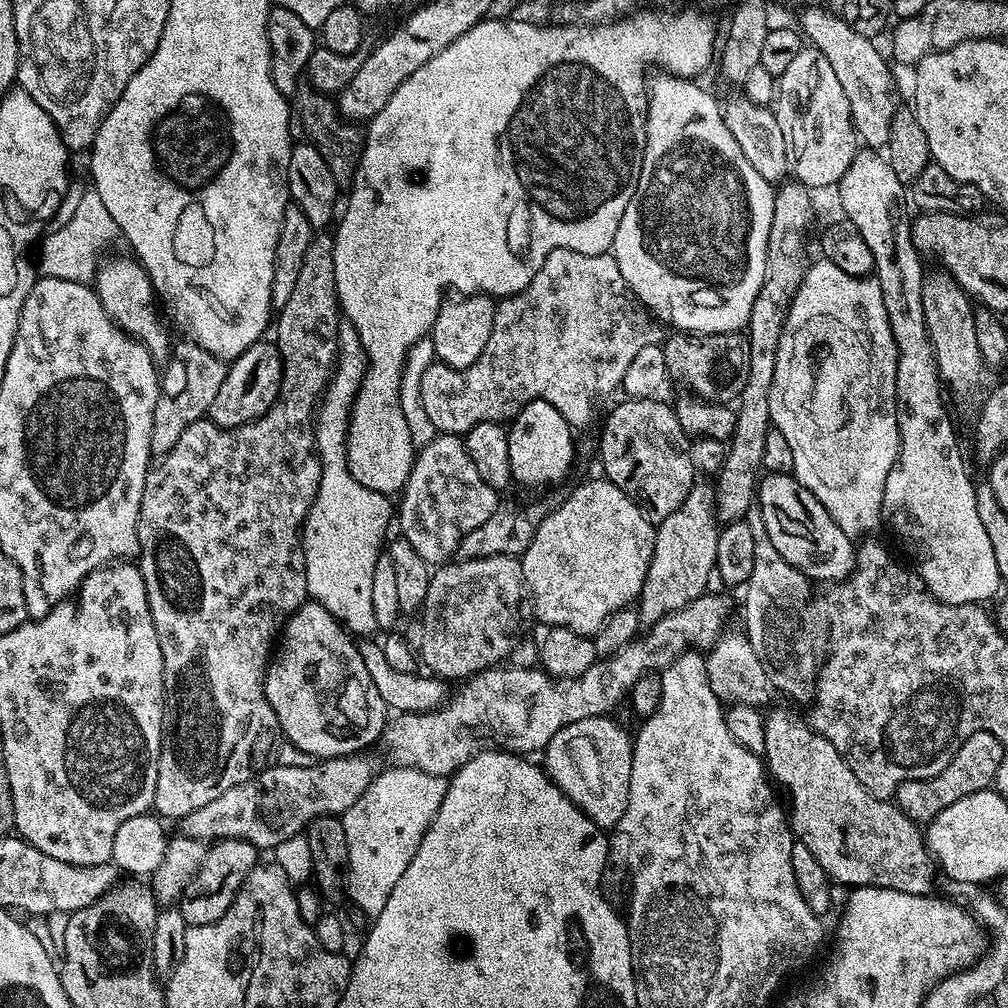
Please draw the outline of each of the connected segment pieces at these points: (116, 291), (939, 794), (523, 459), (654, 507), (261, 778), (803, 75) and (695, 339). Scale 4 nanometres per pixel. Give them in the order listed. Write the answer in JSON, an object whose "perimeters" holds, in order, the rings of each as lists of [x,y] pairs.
{"perimeters":[[[[131,255],[128,256],[108,262],[106,260],[97,267],[94,277],[96,293],[108,317],[122,331],[128,333],[132,339],[145,344],[153,360],[167,361],[170,355],[170,339],[168,340],[168,332],[164,329],[165,321],[158,311],[158,297],[156,291],[152,289],[152,280],[148,277],[148,271],[140,265],[139,260]]],[[[993,732],[970,734],[970,738],[966,738],[966,742],[950,762],[950,766],[942,770],[942,774],[934,774],[932,780],[902,782],[902,786],[898,786],[896,791],[894,803],[912,820],[929,822],[942,813],[946,806],[951,806],[960,798],[974,794],[975,791],[991,789],[998,774],[998,766],[1005,754],[1005,745],[1001,744],[1000,739]]],[[[535,400],[522,406],[508,428],[513,481],[524,488],[548,488],[551,484],[562,483],[571,474],[572,463],[576,460],[576,444],[572,436],[574,429],[554,406],[550,406],[550,402]]],[[[631,398],[621,399],[621,404],[608,416],[604,424],[604,433],[600,436],[600,460],[604,463],[603,475],[618,490],[622,490],[639,508],[644,509],[644,517],[653,526],[658,526],[686,498],[686,494],[694,483],[694,471],[690,462],[690,454],[686,447],[686,437],[680,428],[676,417],[676,409],[671,403],[663,404],[663,399],[653,398],[650,400],[634,400]]],[[[368,754],[324,758],[309,763],[309,768],[299,762],[273,764],[273,768],[257,771],[246,782],[230,786],[226,794],[218,794],[214,802],[182,817],[179,835],[205,842],[245,840],[258,850],[275,850],[286,838],[301,835],[314,818],[340,816],[350,810],[378,775],[378,767]]],[[[805,46],[800,51],[798,58],[794,58],[794,63],[786,70],[786,74],[778,77],[774,111],[778,126],[782,126],[782,138],[786,138],[791,175],[809,190],[828,188],[831,184],[832,187],[839,185],[840,179],[850,170],[850,164],[856,157],[858,137],[856,128],[852,125],[850,102],[846,102],[846,93],[838,83],[838,77],[834,75],[826,54],[811,46]]],[[[677,331],[663,341],[668,375],[673,381],[688,384],[691,395],[714,404],[731,405],[742,394],[750,370],[748,337],[740,332]]]]}

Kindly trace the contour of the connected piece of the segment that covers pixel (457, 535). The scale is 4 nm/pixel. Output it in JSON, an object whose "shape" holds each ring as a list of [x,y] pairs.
{"shape":[[[437,434],[430,443],[417,451],[416,461],[412,463],[410,470],[410,478],[404,483],[403,493],[399,497],[400,504],[398,500],[398,524],[400,520],[400,528],[404,531],[401,532],[403,539],[408,540],[410,546],[418,550],[418,554],[422,554],[422,558],[429,566],[439,566],[451,561],[466,534],[478,530],[478,526],[482,526],[482,522],[486,522],[486,518],[494,514],[494,510],[498,507],[496,496],[497,489],[482,482],[482,474],[478,474],[478,466],[474,466],[463,439],[458,436]]]}

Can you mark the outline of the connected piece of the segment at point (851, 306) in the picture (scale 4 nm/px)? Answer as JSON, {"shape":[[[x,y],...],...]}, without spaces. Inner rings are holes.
{"shape":[[[820,258],[817,264],[809,263],[804,273],[804,282],[800,289],[792,297],[792,304],[788,307],[788,317],[782,330],[782,338],[778,342],[778,362],[774,362],[774,382],[770,386],[770,418],[772,427],[782,430],[786,442],[790,442],[790,450],[794,454],[794,466],[792,472],[796,481],[802,486],[806,486],[826,506],[830,518],[842,526],[842,530],[847,536],[853,538],[864,538],[876,527],[881,527],[882,494],[886,486],[886,474],[894,466],[894,462],[900,453],[900,431],[896,425],[896,363],[898,354],[896,353],[896,343],[894,334],[890,330],[890,322],[886,306],[882,302],[882,290],[874,278],[867,276],[851,276],[846,274],[846,270],[838,270],[834,262]]]}

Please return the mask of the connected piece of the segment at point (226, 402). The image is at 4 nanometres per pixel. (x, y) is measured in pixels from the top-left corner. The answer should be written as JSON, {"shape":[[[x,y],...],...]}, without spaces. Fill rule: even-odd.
{"shape":[[[261,338],[257,344],[251,344],[237,360],[228,364],[226,378],[218,386],[214,402],[210,402],[207,419],[220,428],[241,428],[244,424],[254,422],[274,406],[280,396],[282,382],[282,358],[271,339]]]}

